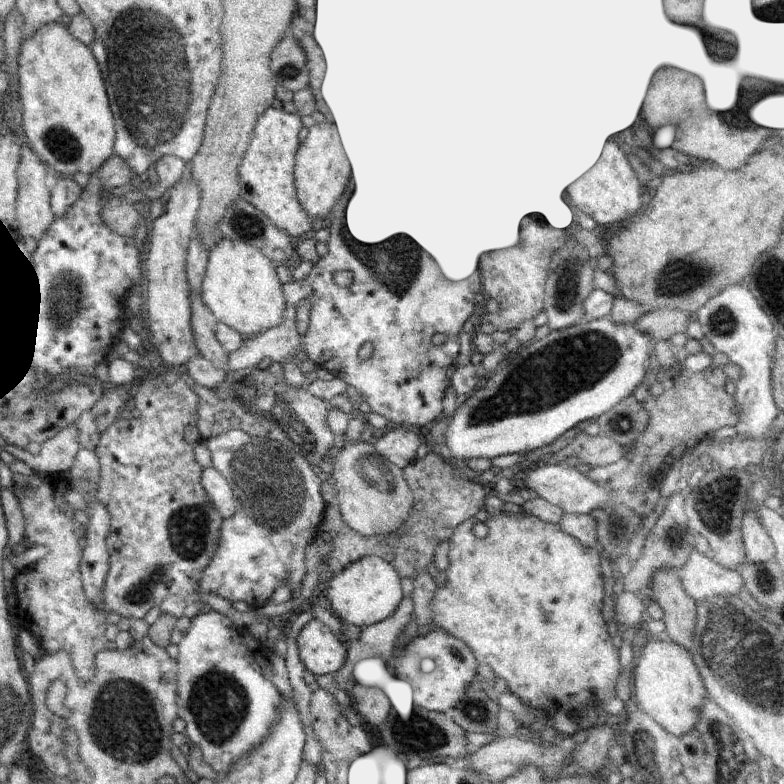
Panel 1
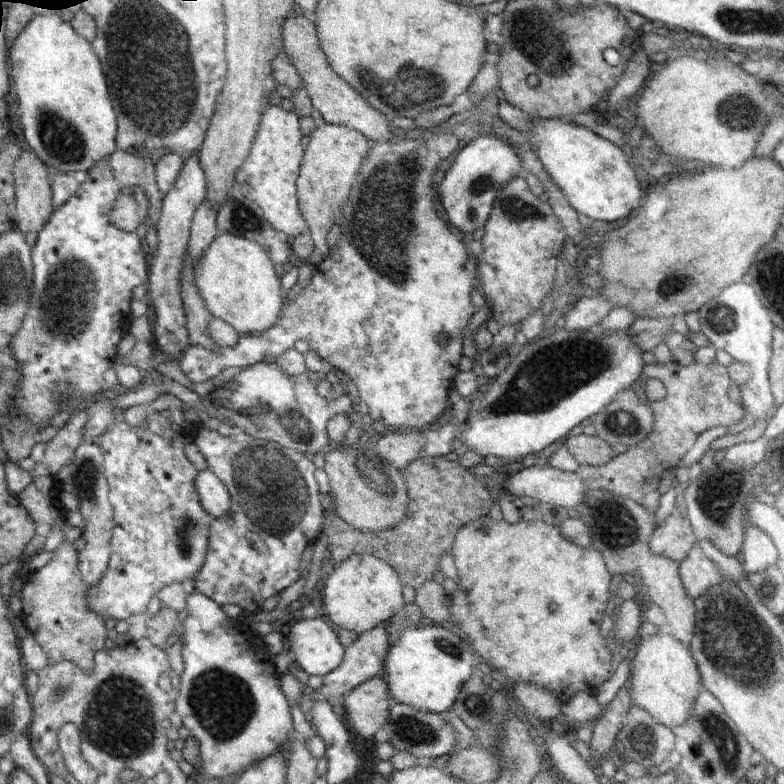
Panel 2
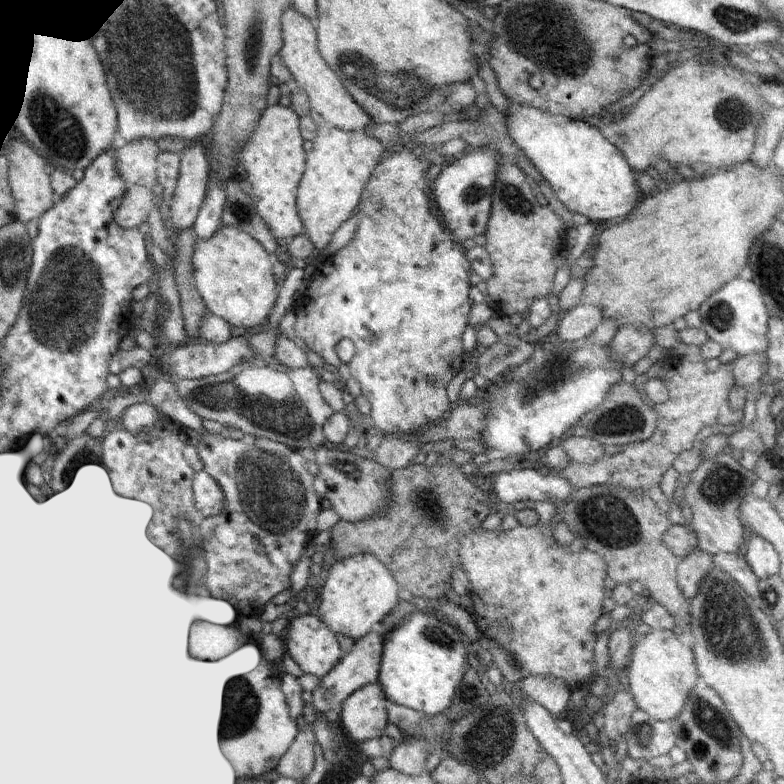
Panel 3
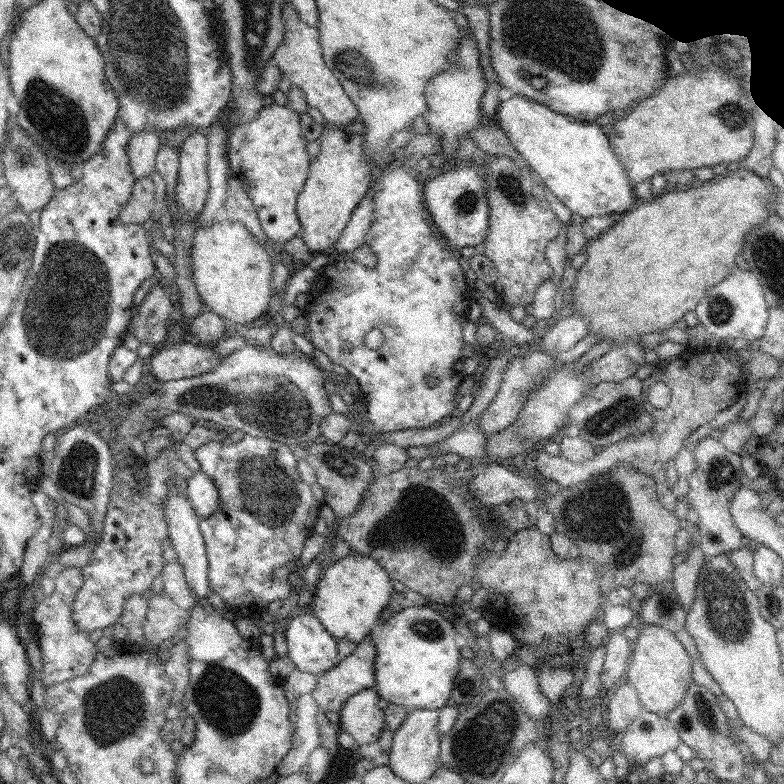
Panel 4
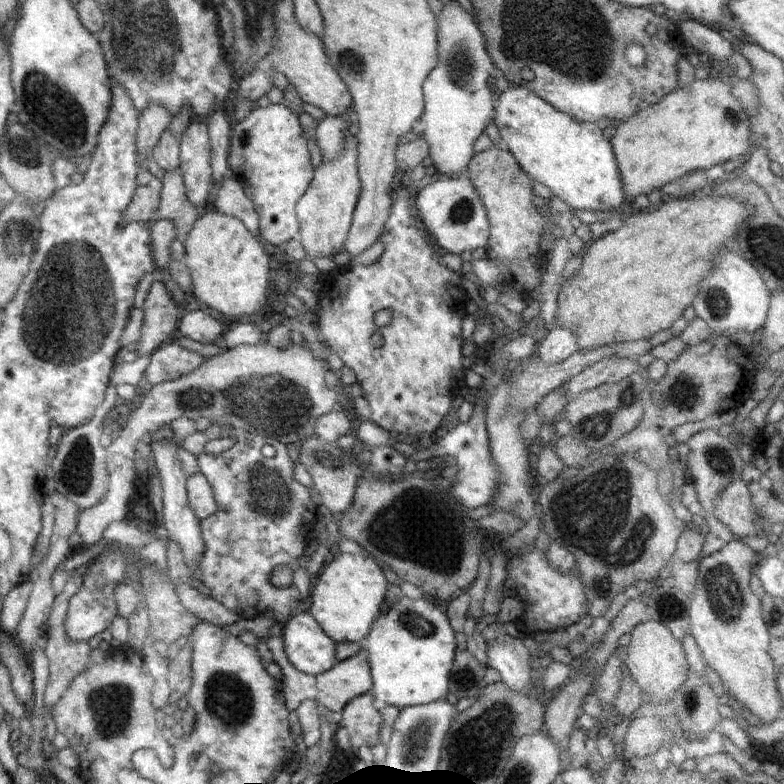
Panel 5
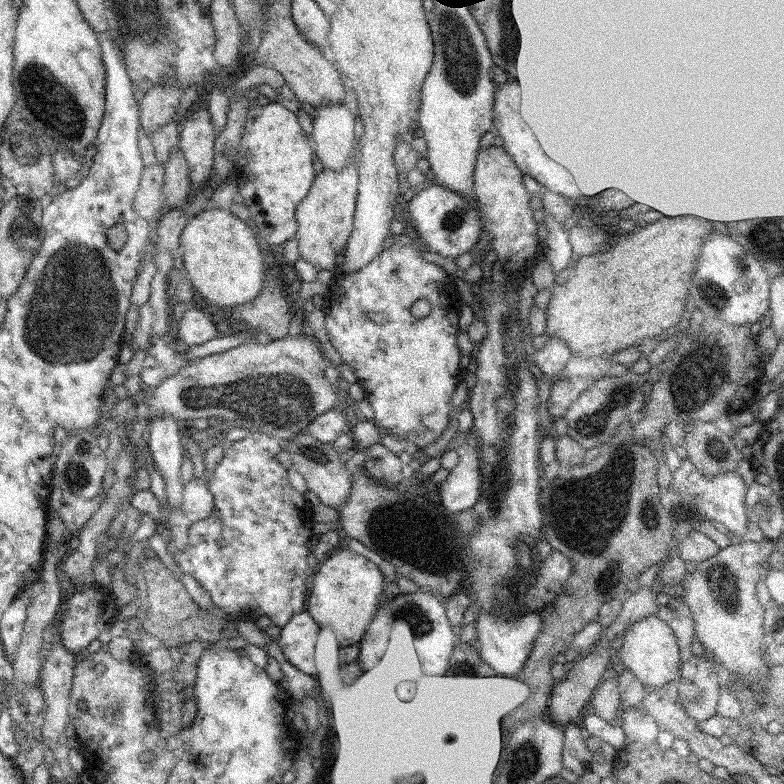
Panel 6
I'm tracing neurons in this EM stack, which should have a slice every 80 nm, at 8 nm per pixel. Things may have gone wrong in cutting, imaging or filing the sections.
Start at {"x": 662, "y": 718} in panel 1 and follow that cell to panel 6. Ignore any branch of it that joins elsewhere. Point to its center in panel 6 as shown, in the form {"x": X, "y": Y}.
{"x": 650, "y": 650}

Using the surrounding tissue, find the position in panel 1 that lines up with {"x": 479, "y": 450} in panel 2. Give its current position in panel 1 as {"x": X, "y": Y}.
{"x": 479, "y": 450}

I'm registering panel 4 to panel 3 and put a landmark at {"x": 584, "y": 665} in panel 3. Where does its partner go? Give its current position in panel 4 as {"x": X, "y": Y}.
{"x": 584, "y": 665}

